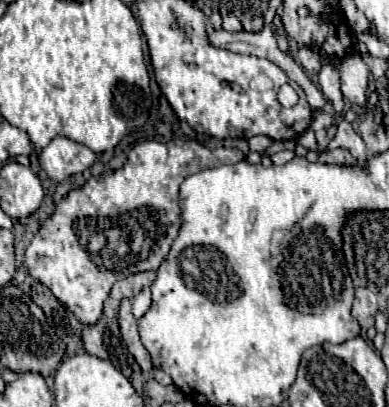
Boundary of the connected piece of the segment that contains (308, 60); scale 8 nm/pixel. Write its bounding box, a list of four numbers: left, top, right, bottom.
[297,46,326,77]

